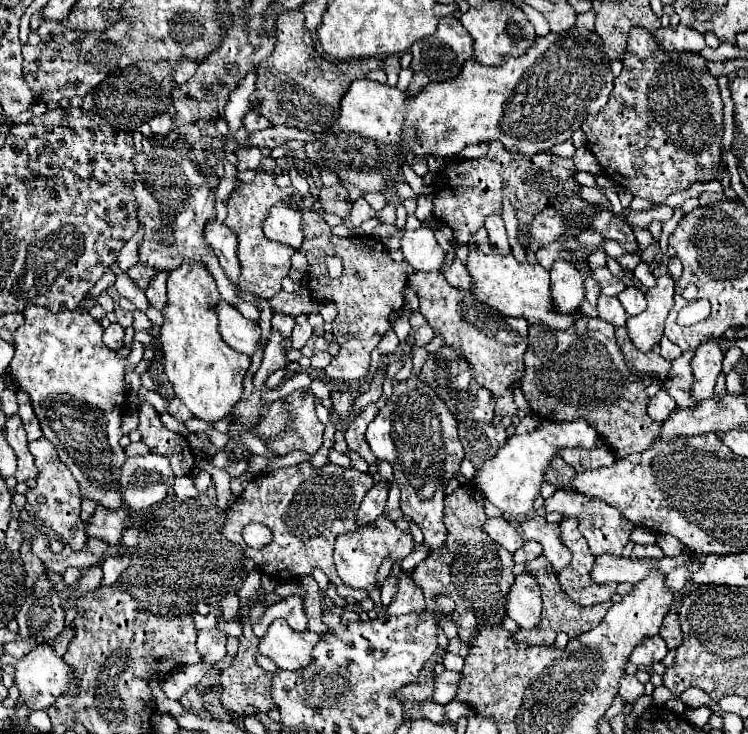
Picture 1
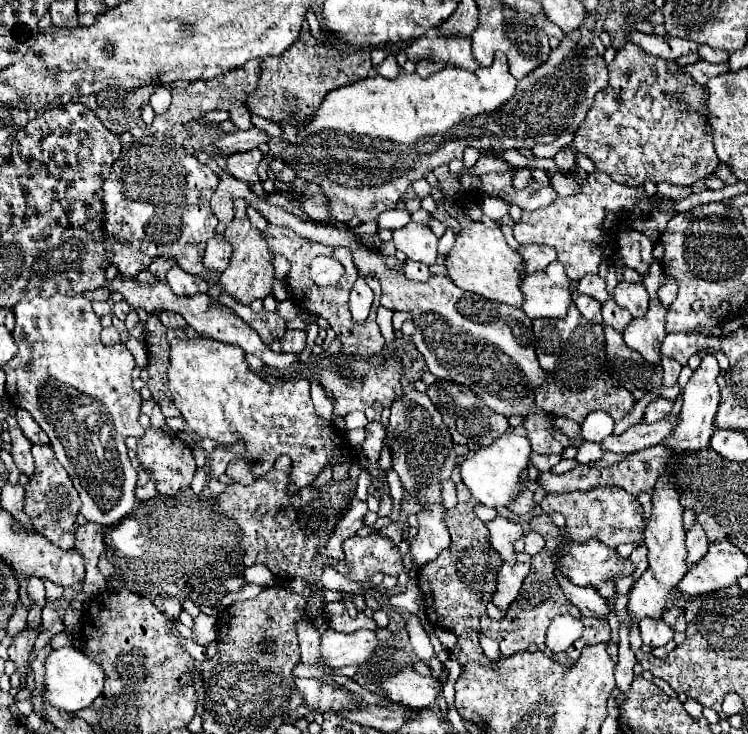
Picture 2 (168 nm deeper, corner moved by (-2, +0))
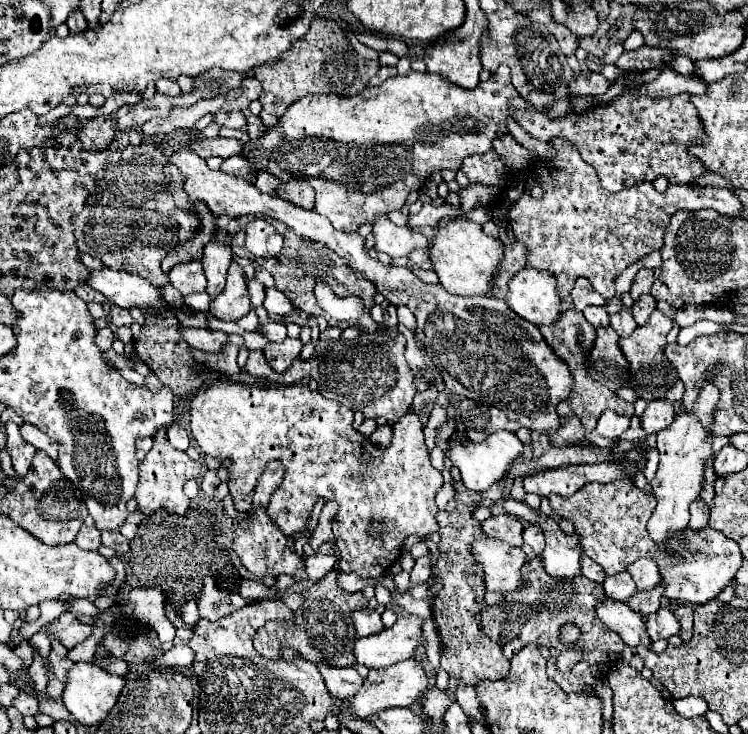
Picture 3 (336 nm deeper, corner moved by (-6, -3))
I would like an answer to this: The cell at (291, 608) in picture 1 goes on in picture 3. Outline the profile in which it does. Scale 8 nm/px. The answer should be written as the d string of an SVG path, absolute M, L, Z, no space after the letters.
M318 665L320 675L324 677L328 691L332 693L332 697L336 699L348 699L352 695L356 695L360 691L362 685L362 677L358 675L358 671L354 667L348 669L336 669L336 667L326 667L326 665Z

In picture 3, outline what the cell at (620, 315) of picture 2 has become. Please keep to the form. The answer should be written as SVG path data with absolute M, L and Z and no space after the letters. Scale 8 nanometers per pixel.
M618 311L614 315L610 315L610 327L620 335L620 337L628 337L632 335L632 331L638 327L634 317L630 315L630 311Z

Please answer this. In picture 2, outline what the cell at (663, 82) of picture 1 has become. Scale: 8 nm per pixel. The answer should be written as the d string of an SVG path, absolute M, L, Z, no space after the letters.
M624 44L618 52L616 58L608 64L608 86L604 90L600 90L600 94L596 94L596 104L592 104L592 108L586 114L586 120L580 124L580 132L576 132L574 138L574 148L582 154L586 154L596 168L604 170L614 182L618 184L626 184L626 186L642 186L646 180L654 180L654 182L662 182L668 180L672 184L682 184L682 186L692 186L694 182L702 180L704 176L712 174L718 166L718 158L714 152L714 144L712 144L712 132L708 130L708 122L704 122L704 88L700 84L696 84L676 62L664 62L662 58L652 58L648 54L644 54L638 46L632 44Z

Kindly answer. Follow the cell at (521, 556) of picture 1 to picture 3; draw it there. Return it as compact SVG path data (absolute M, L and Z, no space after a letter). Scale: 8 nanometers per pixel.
M528 525L522 535L524 535L524 543L530 545L536 555L540 555L540 549L544 549L544 533L542 533L542 529L538 525Z

